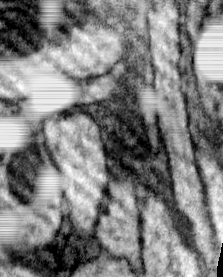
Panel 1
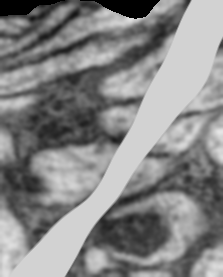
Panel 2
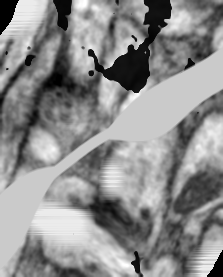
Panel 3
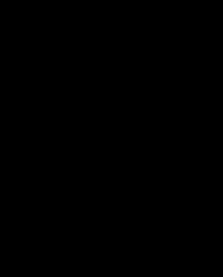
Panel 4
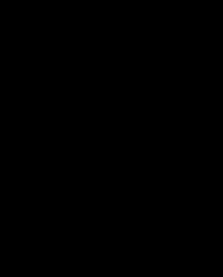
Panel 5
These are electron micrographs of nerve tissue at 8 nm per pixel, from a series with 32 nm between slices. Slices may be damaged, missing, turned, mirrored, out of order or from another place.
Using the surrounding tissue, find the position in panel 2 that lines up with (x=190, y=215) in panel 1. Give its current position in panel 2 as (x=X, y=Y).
(x=126, y=48)

